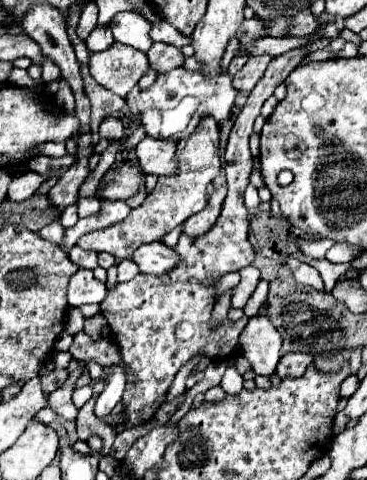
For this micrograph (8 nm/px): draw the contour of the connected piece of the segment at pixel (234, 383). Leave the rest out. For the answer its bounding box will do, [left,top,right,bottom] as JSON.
[220,368,243,395]

